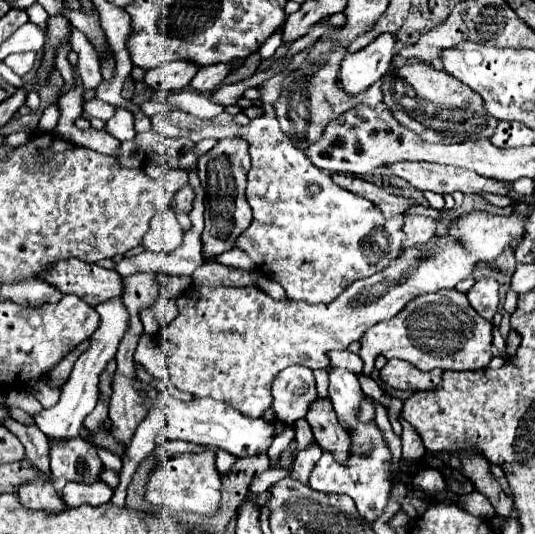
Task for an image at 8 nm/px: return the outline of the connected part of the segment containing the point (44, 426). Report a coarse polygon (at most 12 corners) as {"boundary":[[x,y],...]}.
{"boundary":[[121,296],[99,304],[101,324],[55,406],[33,414],[53,442],[79,436],[99,398],[99,374],[129,328]]}

